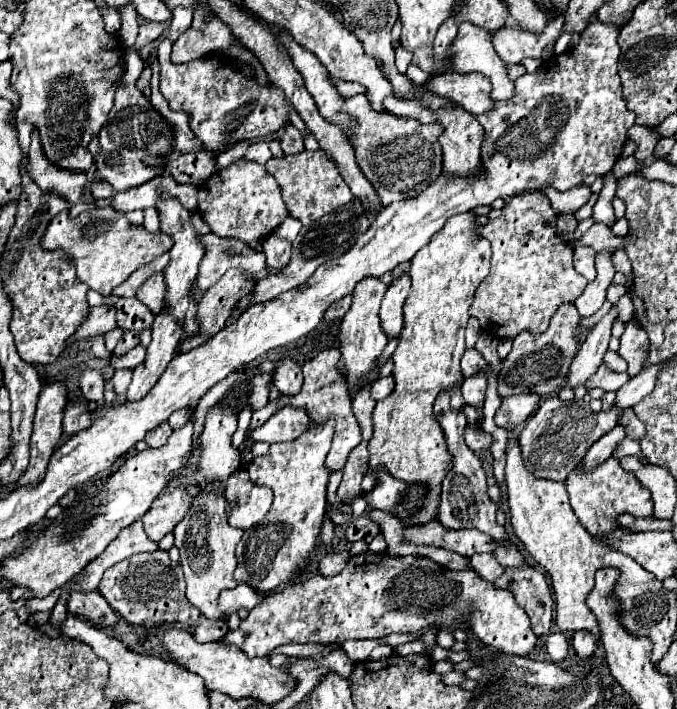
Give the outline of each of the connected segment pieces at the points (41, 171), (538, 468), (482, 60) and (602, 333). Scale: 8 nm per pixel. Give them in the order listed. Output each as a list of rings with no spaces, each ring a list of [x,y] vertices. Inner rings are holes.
[[[34,134],[34,138],[32,138],[30,162],[28,162],[26,170],[30,170],[30,176],[34,178],[34,182],[38,186],[42,186],[42,190],[58,190],[58,194],[68,198],[68,202],[72,204],[72,208],[70,208],[72,218],[86,210],[96,208],[94,202],[90,202],[90,204],[82,202],[86,174],[58,170],[58,168],[54,168],[54,164],[46,162],[46,156],[42,154],[42,146],[38,142],[38,134]]]
[[[650,366],[642,370],[636,378],[628,380],[618,392],[614,406],[610,410],[600,410],[592,412],[588,404],[580,402],[564,402],[558,396],[552,396],[540,404],[536,414],[524,424],[520,432],[520,450],[522,450],[522,460],[524,466],[536,476],[536,478],[548,478],[548,480],[566,480],[566,476],[578,466],[582,456],[588,452],[588,448],[608,434],[620,420],[622,412],[626,408],[636,406],[650,390],[654,390],[654,382],[658,376],[658,368]]]
[[[462,22],[462,30],[458,30],[458,44],[454,42],[454,72],[480,72],[492,82],[492,100],[510,100],[514,96],[514,80],[508,76],[508,66],[498,58],[492,36],[470,22]]]
[[[612,304],[610,312],[586,334],[572,366],[570,366],[570,374],[568,374],[568,386],[576,388],[578,384],[586,382],[600,366],[604,354],[608,352],[608,342],[612,338],[612,324],[618,318],[618,310],[616,304]]]

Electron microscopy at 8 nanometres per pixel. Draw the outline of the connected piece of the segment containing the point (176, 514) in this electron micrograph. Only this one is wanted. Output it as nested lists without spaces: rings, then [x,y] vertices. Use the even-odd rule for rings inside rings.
[[[194,484],[178,486],[162,494],[158,502],[150,506],[150,510],[142,516],[142,522],[154,542],[160,542],[166,534],[174,532],[176,524],[188,514],[196,492],[198,492],[198,486]]]

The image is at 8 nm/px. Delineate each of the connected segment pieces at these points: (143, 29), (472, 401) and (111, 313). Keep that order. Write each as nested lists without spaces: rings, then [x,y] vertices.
[[[172,17],[168,20],[168,22],[164,22],[164,23],[157,23],[150,21],[139,24],[138,37],[134,45],[135,48],[137,50],[140,50],[145,45],[159,38],[169,27],[171,21],[172,21]]]
[[[478,374],[478,376],[466,378],[464,384],[462,384],[462,396],[464,396],[464,402],[468,406],[476,408],[476,412],[478,412],[478,424],[480,424],[482,418],[484,418],[482,406],[484,406],[484,398],[486,398],[486,376]]]
[[[96,306],[96,308],[92,308],[90,320],[86,320],[76,330],[76,334],[70,338],[70,342],[78,340],[78,338],[88,338],[88,336],[94,338],[98,334],[106,334],[112,328],[116,328],[116,310],[114,310],[114,306]]]

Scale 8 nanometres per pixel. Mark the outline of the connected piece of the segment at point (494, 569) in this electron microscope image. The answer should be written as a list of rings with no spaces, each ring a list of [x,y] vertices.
[[[492,553],[474,554],[470,558],[470,566],[488,582],[502,576],[504,572],[504,568],[498,564]]]

